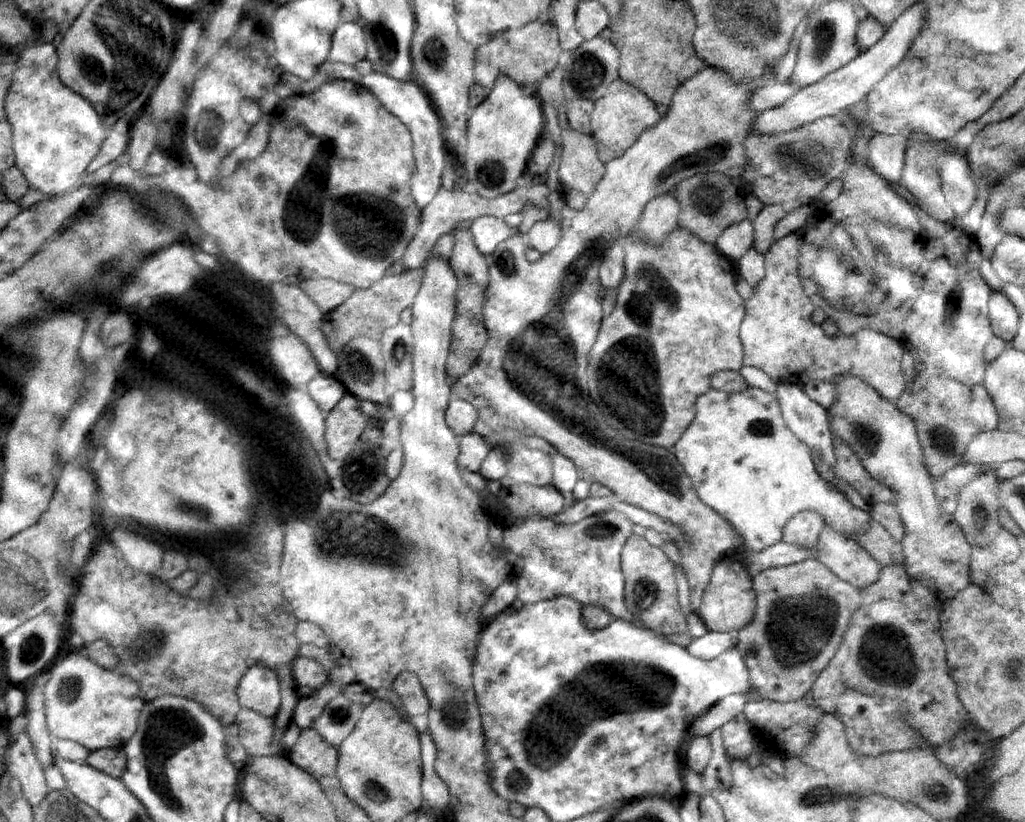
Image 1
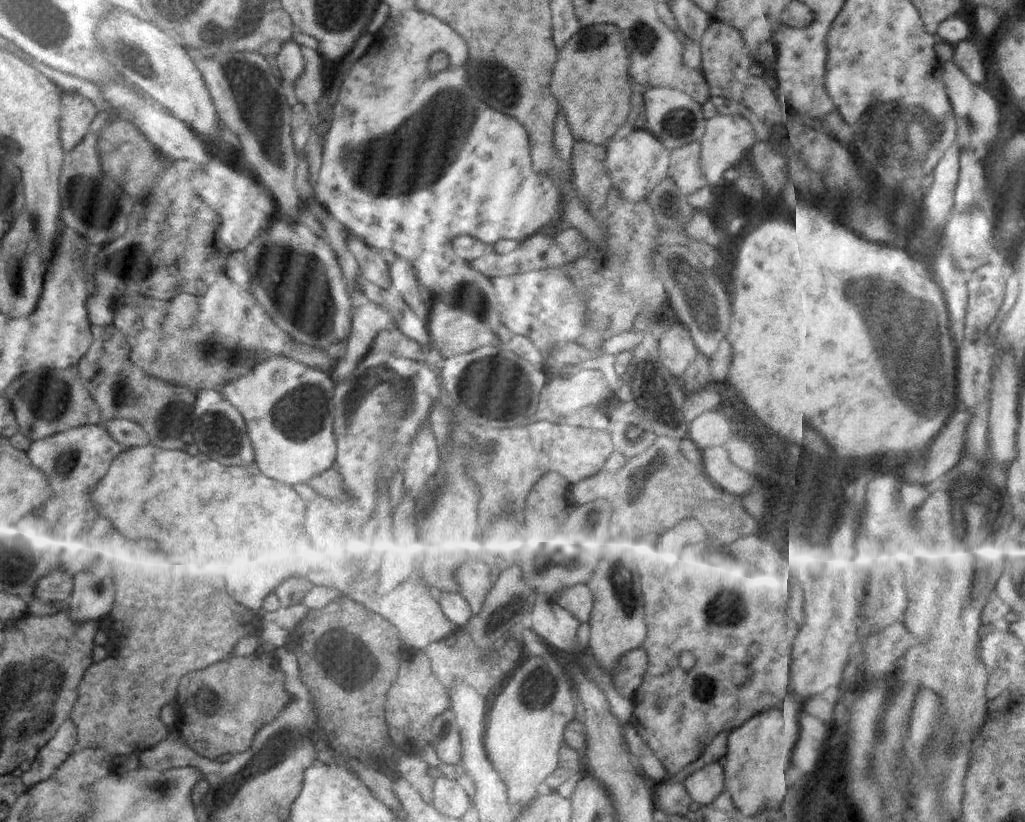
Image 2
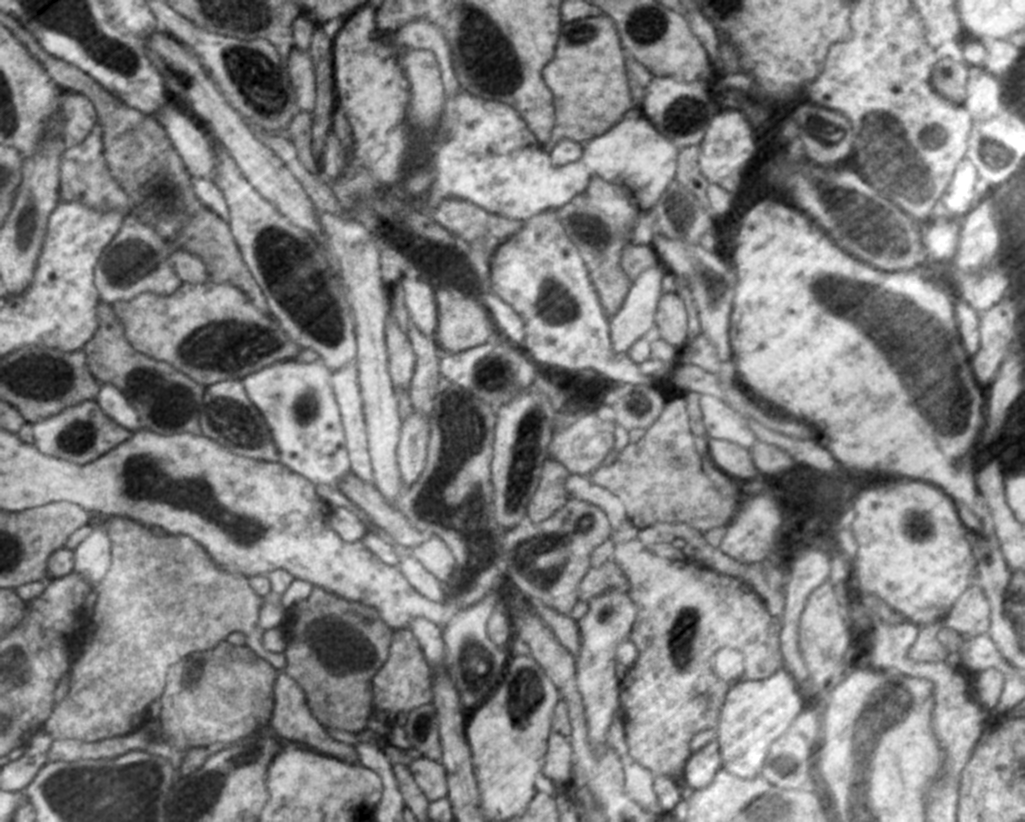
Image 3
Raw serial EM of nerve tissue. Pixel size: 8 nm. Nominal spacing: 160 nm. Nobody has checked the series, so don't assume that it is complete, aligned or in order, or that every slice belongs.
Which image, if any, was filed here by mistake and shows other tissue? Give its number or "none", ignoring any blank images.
none

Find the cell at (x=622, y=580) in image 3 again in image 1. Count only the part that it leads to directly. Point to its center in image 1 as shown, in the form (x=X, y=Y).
(x=487, y=230)

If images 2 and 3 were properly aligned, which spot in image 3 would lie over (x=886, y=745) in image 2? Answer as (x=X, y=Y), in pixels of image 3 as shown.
(x=877, y=757)

